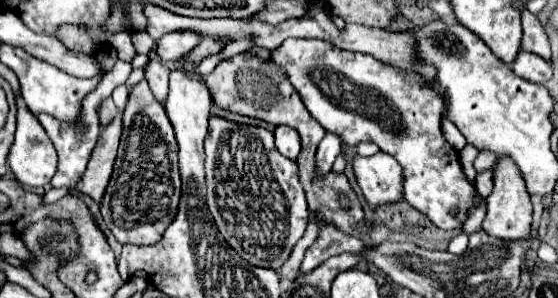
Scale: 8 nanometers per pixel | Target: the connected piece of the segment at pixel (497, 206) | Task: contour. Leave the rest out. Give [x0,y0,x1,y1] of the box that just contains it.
[482,155,532,239]

